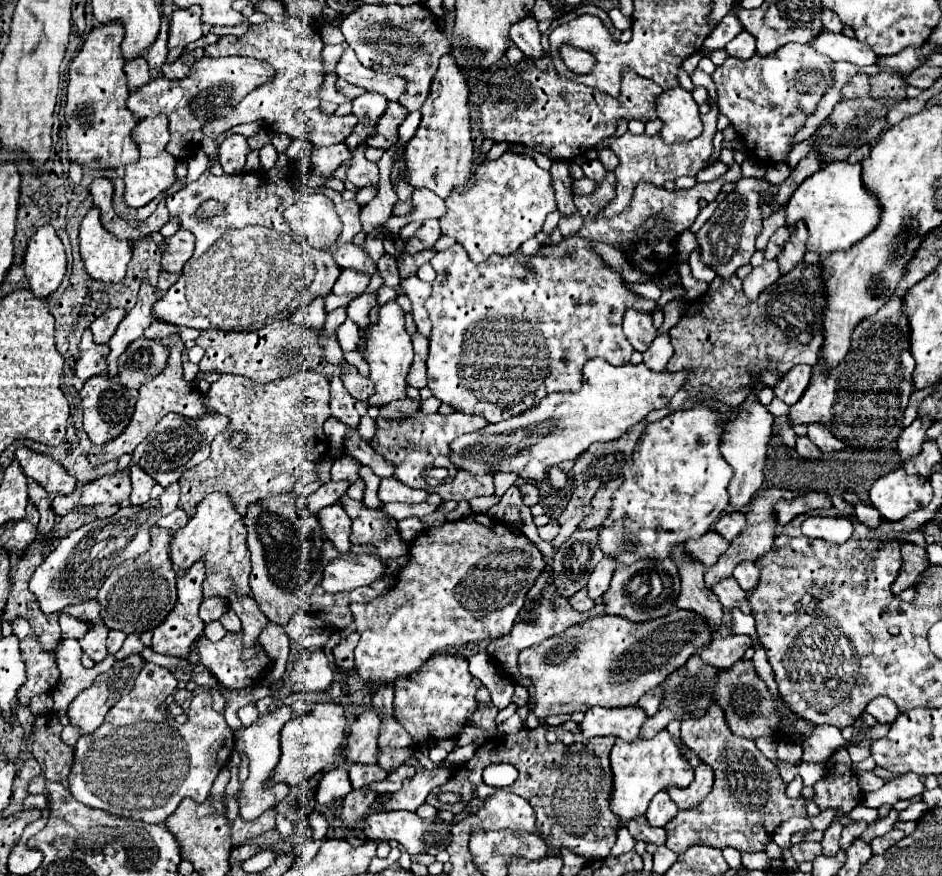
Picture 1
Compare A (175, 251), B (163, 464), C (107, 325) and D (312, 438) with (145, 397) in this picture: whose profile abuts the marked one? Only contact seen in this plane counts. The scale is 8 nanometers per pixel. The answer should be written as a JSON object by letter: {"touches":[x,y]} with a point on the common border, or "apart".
{"A":"apart","B":{"touches":[164,416]},"C":"apart","D":{"touches":[205,403]}}

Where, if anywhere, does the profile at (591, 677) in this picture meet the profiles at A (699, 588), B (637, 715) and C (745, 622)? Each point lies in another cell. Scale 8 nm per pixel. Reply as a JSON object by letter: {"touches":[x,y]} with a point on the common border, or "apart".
{"A":{"touches":[699,616]},"B":{"touches":[609,708]},"C":"apart"}

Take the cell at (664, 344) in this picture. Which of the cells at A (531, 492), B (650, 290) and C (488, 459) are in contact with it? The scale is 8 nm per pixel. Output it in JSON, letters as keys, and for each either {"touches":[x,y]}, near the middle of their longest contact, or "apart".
{"A":"apart","B":"apart","C":{"touches":[651,370]}}

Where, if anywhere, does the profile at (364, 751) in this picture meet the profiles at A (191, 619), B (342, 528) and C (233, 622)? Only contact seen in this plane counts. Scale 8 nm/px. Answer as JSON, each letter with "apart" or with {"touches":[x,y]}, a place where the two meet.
{"A":"apart","B":"apart","C":"apart"}

